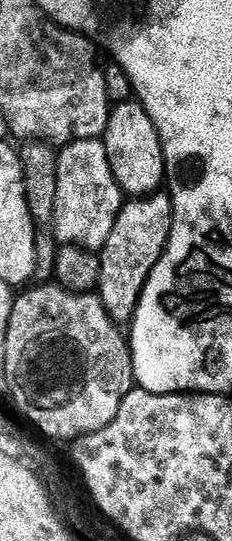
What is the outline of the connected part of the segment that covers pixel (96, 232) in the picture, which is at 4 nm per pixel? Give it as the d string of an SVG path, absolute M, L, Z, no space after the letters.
M76 139L58 151L58 161L52 234L59 244L67 247L83 247L95 253L101 252L102 246L108 241L108 233L112 233L112 225L116 225L116 217L121 213L124 202L122 190L108 161L105 142L102 139Z

